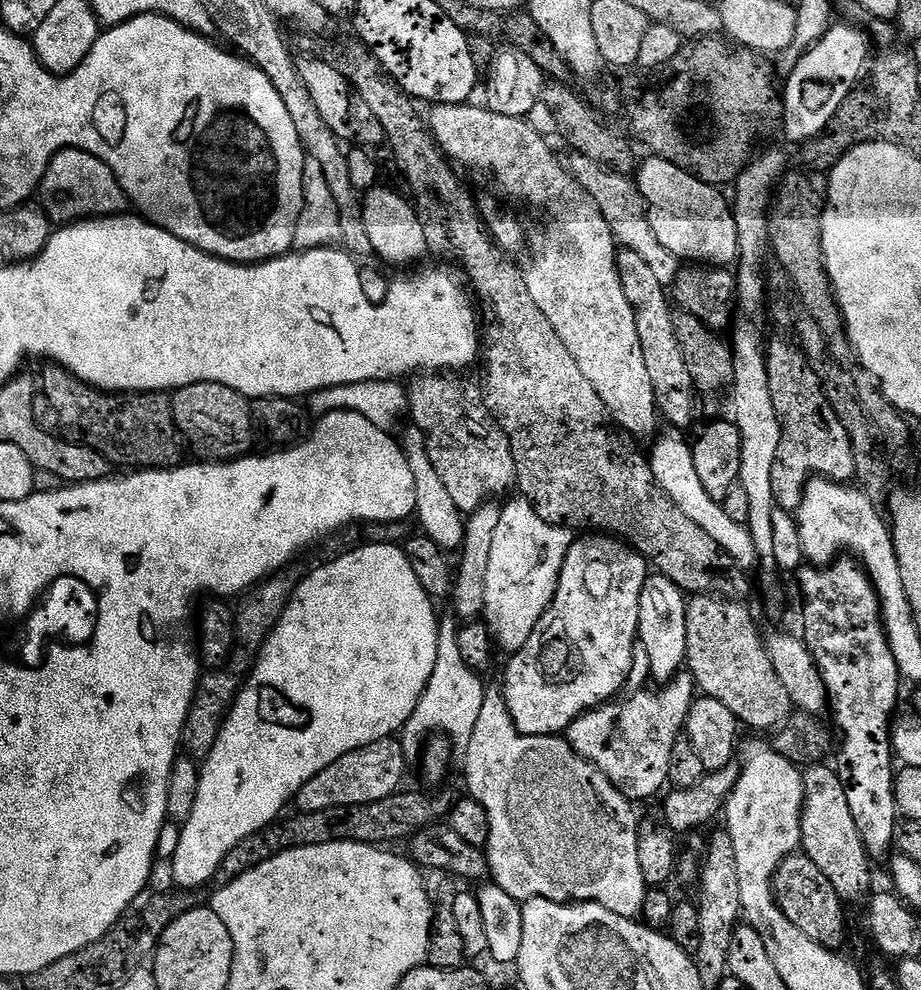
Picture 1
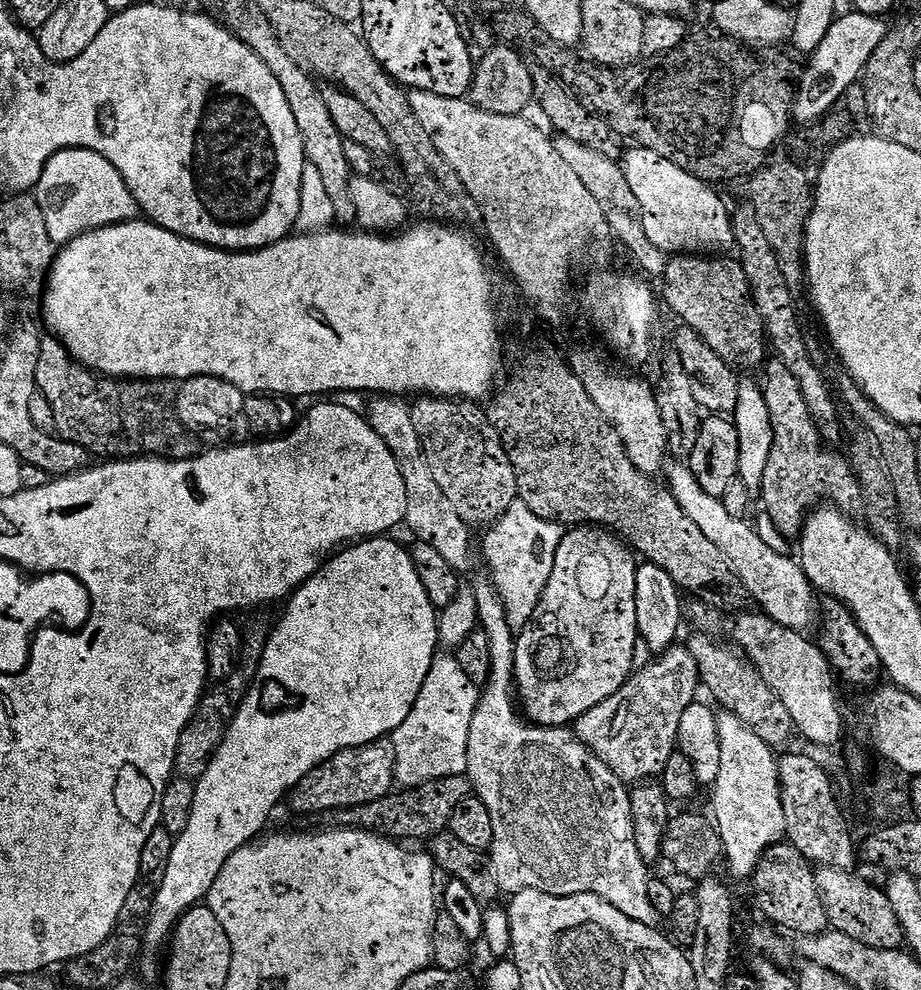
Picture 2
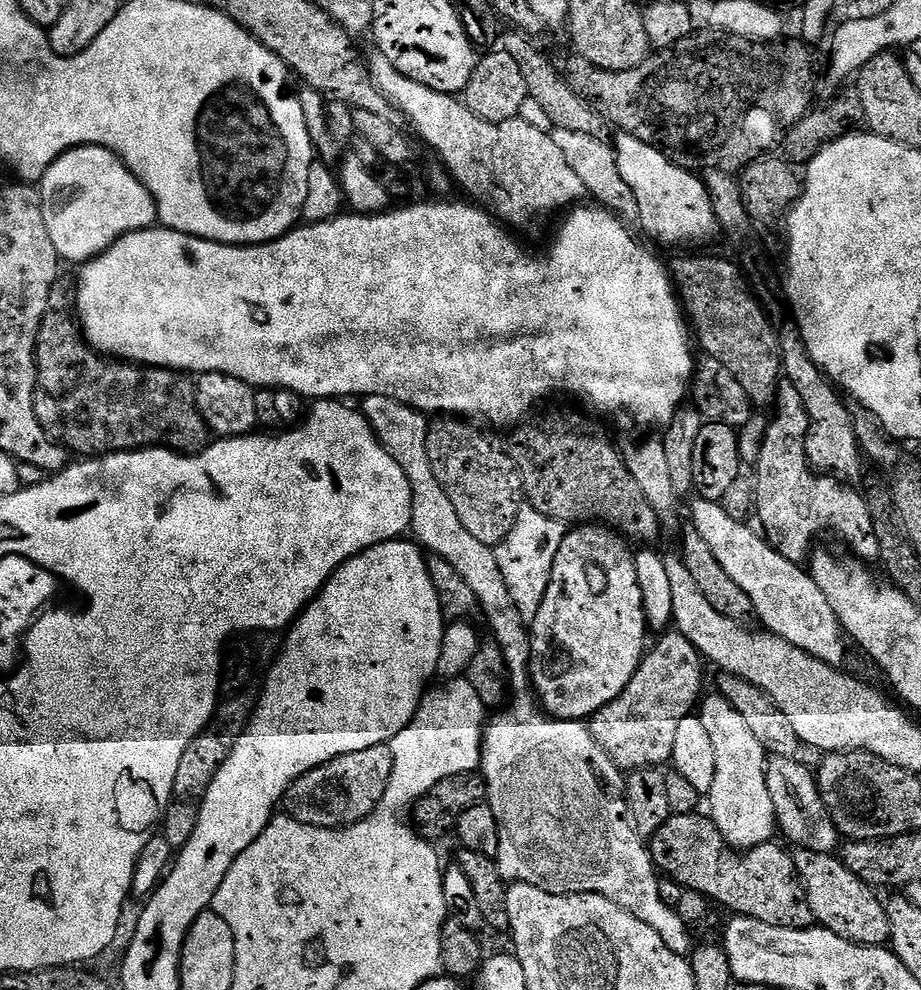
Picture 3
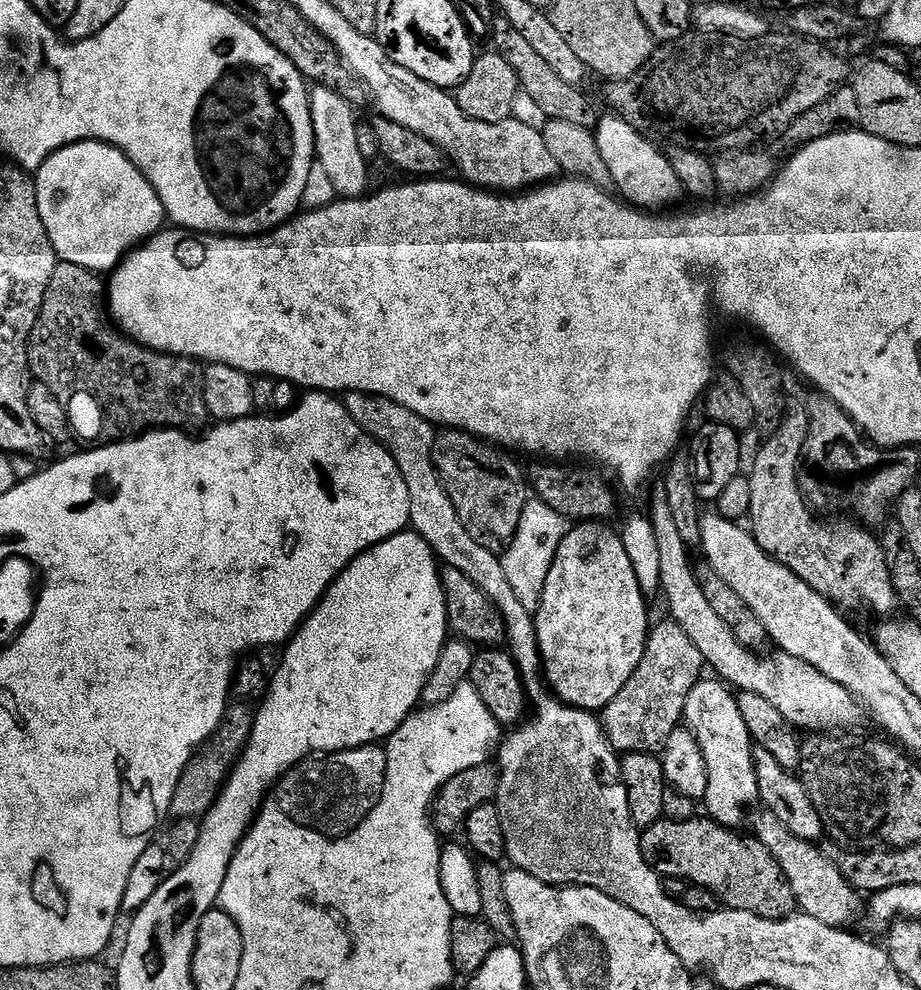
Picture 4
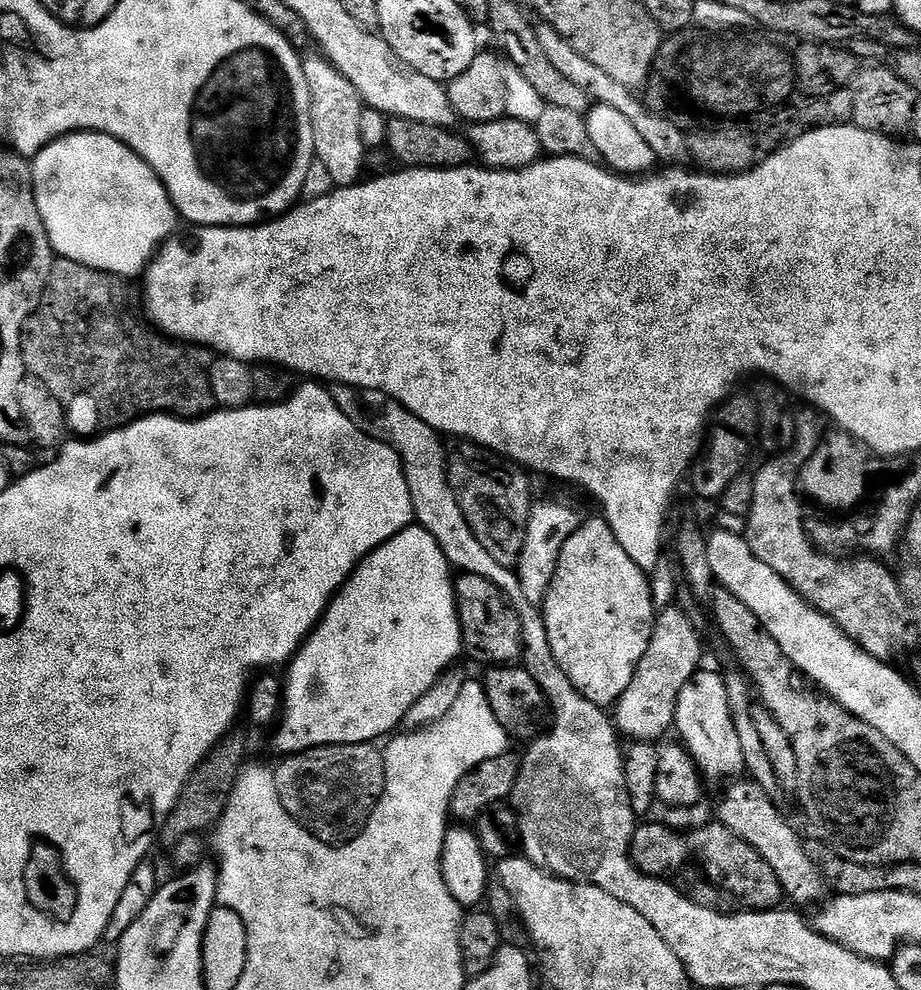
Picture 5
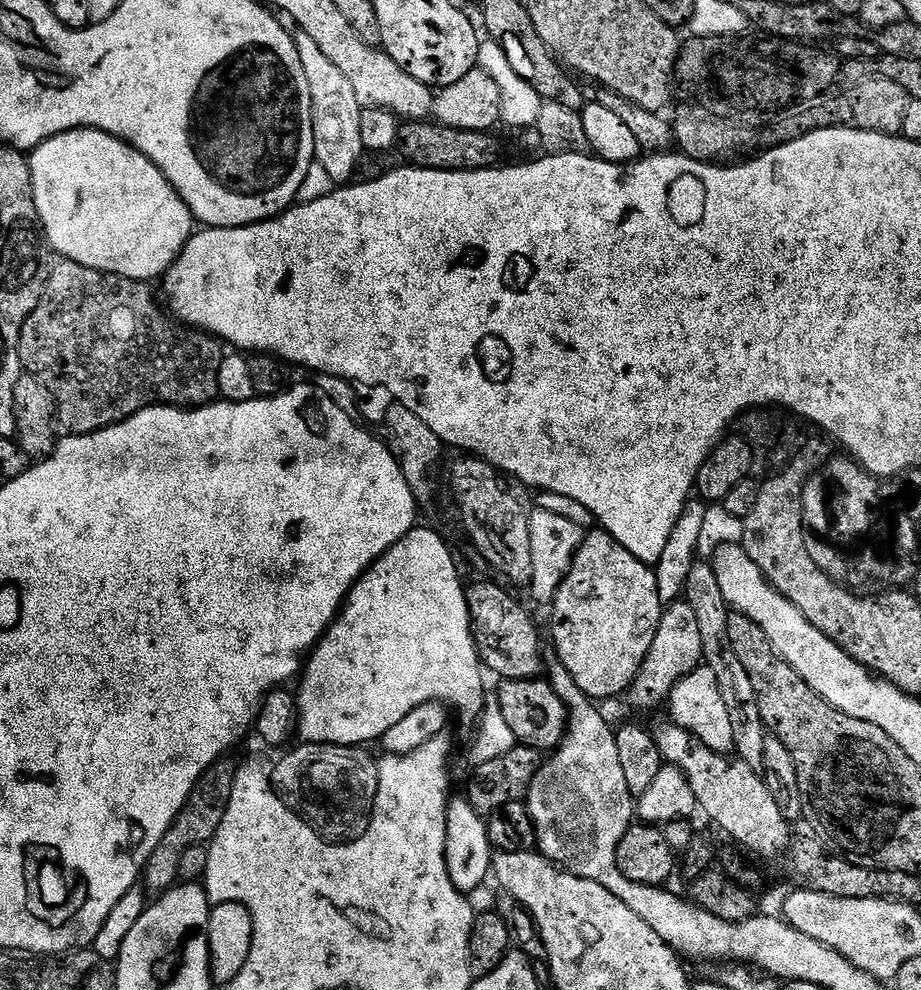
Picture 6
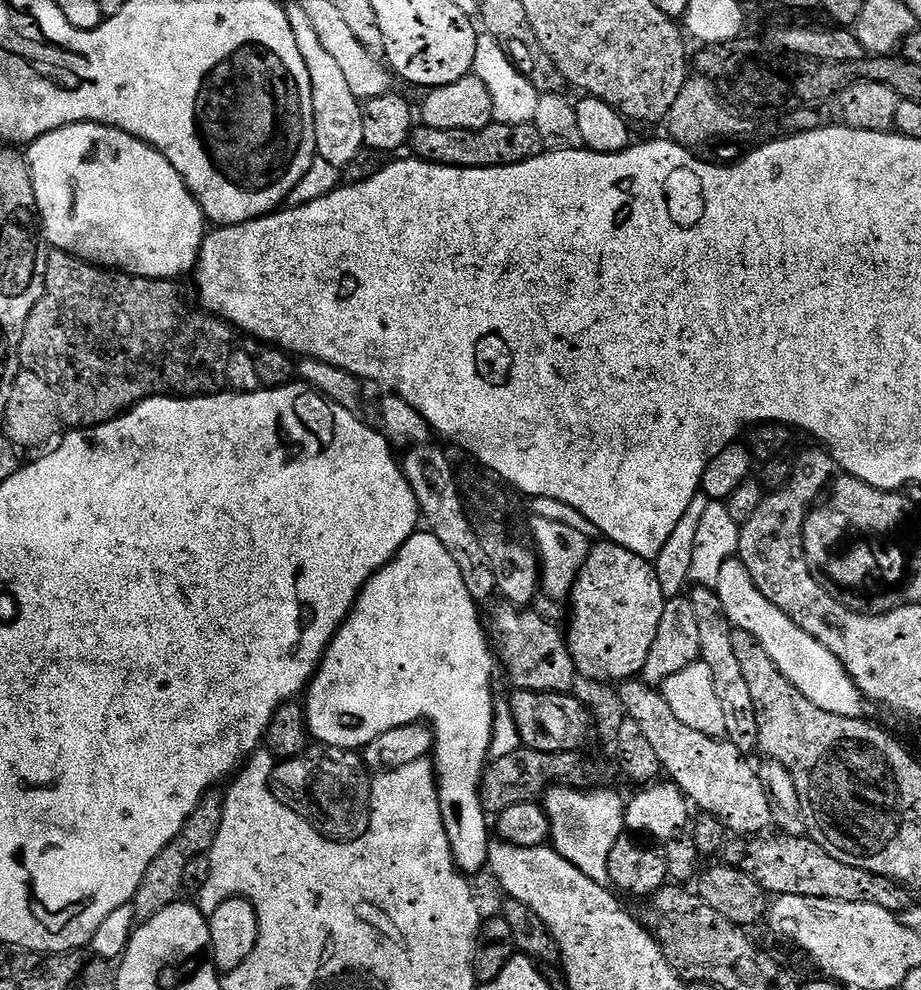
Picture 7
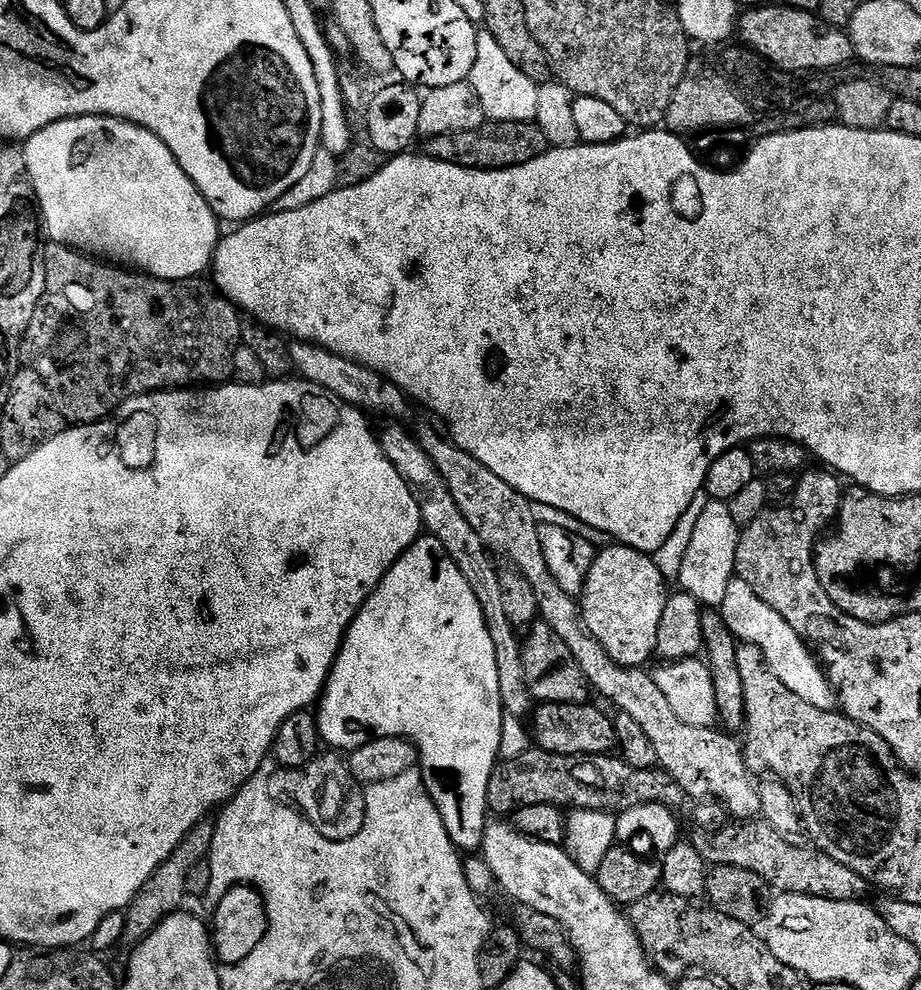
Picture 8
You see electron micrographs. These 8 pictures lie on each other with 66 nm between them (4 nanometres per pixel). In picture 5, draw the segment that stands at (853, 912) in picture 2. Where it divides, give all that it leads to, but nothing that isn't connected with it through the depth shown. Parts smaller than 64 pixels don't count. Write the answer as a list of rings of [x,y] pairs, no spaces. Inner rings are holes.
[[[744,778],[729,783],[725,788],[728,789],[720,800],[719,823],[734,830],[738,838],[745,840],[768,863],[770,870],[774,870],[778,882],[784,887],[784,895],[789,901],[792,899],[796,904],[819,905],[825,899],[824,874],[810,858],[805,841],[800,841],[791,822],[776,809],[773,797]]]

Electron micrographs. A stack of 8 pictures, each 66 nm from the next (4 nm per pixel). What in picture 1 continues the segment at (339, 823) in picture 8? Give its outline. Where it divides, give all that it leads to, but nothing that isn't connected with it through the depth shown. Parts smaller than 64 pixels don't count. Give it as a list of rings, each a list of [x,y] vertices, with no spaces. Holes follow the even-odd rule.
[[[389,738],[370,742],[370,746],[362,746],[326,766],[302,790],[296,795],[295,807],[300,812],[317,812],[318,810],[330,810],[331,808],[349,808],[359,804],[378,802],[387,796],[396,795],[400,784],[404,780],[404,745],[399,739]]]

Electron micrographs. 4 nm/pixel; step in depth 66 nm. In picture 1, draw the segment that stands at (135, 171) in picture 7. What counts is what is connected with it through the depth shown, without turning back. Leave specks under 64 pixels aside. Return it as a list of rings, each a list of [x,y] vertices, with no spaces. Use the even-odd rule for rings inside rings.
[[[66,148],[48,163],[42,181],[43,192],[43,211],[56,226],[75,221],[77,218],[99,218],[120,214],[126,208],[126,197],[115,174],[99,158],[78,148]]]

